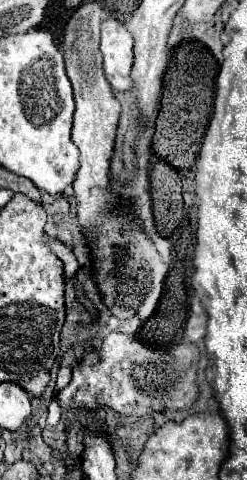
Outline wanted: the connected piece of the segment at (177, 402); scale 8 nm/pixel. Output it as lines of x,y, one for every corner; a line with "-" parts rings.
110,333
100,349
92,349
84,355
72,371
72,381
58,393
56,401
62,409
70,411
108,405
128,417
146,417
166,409
188,409
198,395
196,359
198,349
192,343
180,343
170,351
158,351
142,345
134,337

